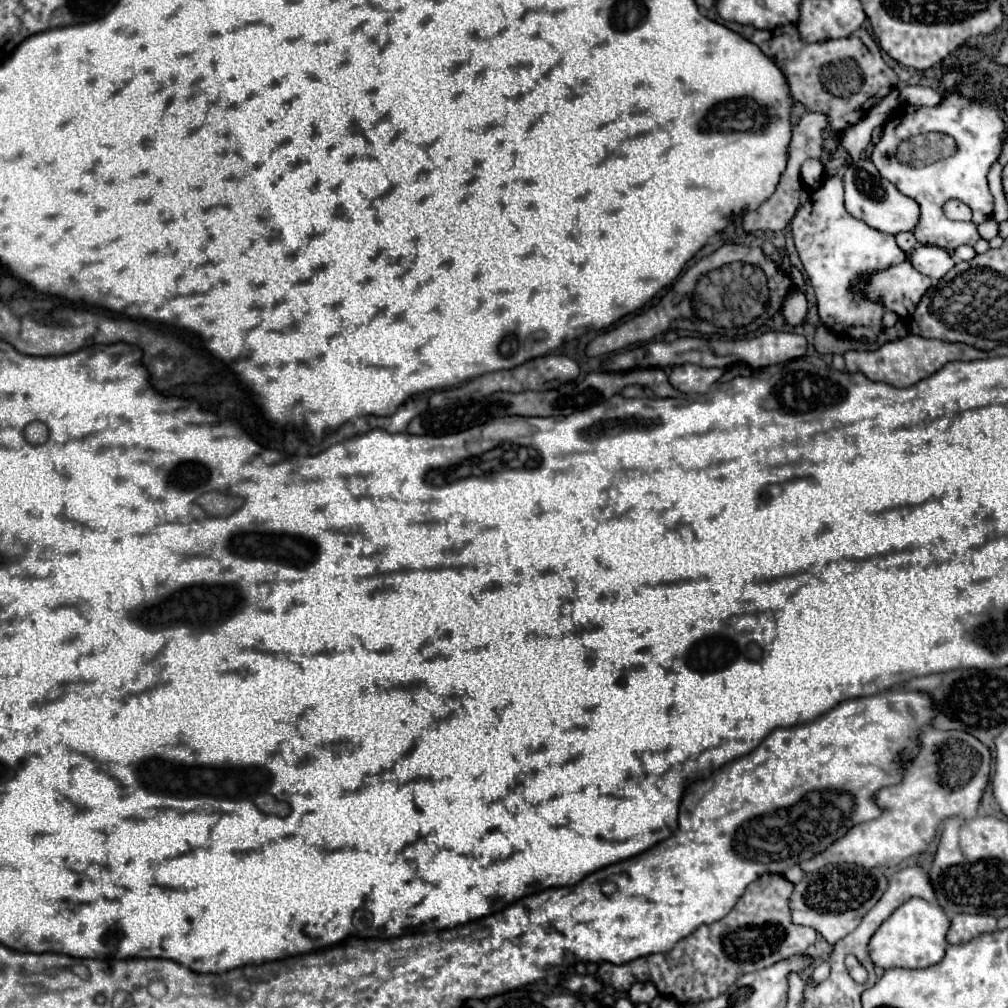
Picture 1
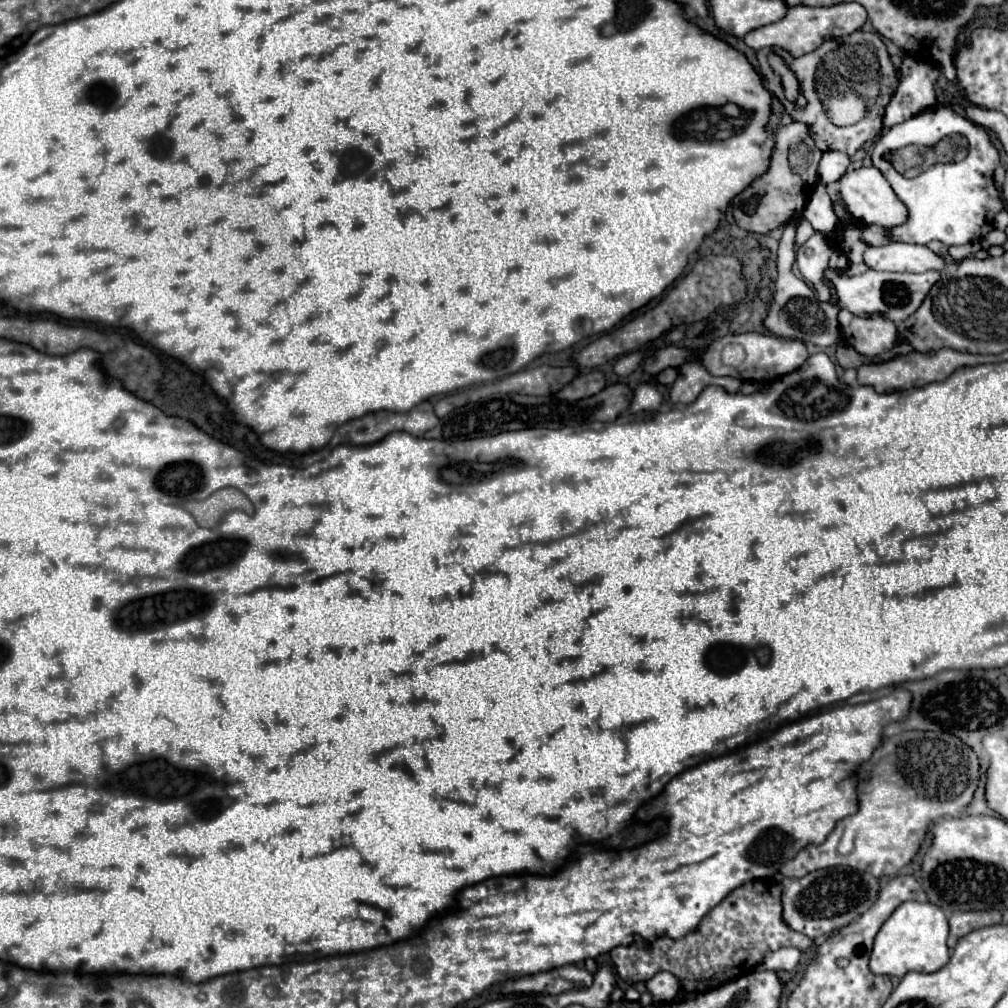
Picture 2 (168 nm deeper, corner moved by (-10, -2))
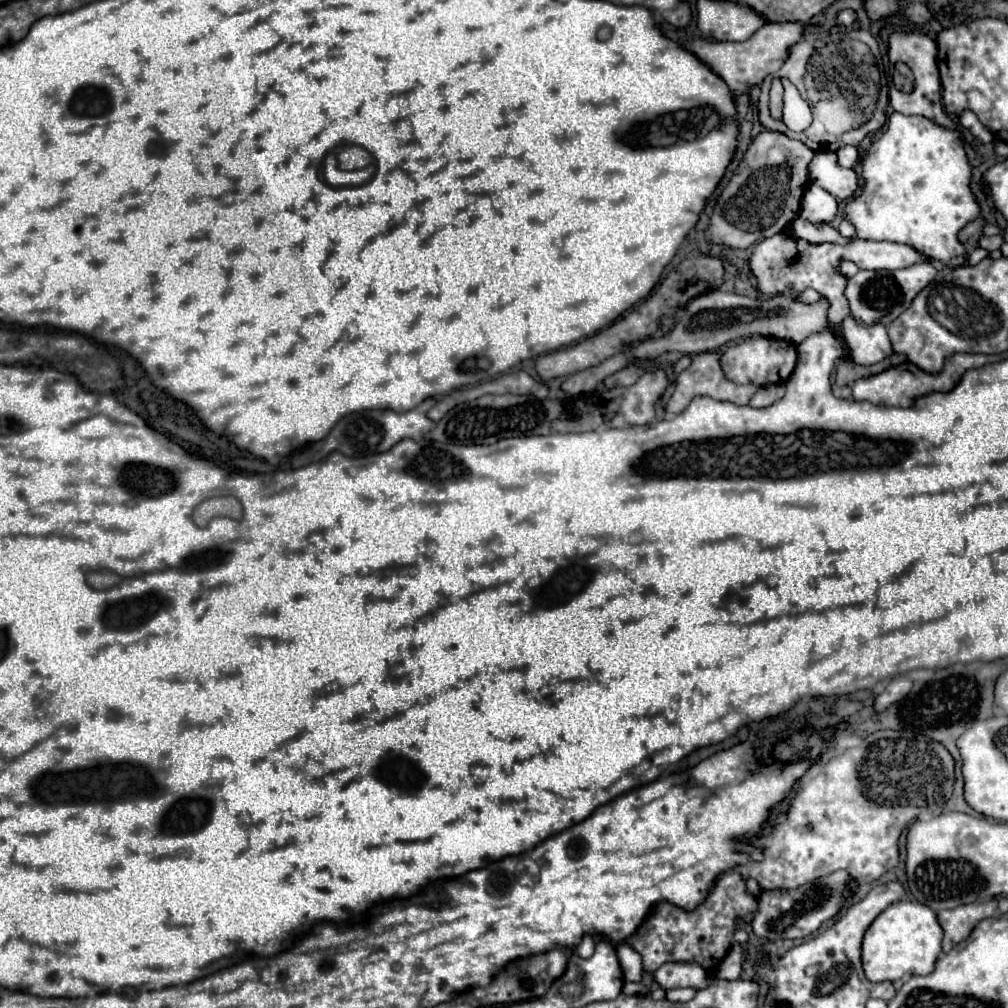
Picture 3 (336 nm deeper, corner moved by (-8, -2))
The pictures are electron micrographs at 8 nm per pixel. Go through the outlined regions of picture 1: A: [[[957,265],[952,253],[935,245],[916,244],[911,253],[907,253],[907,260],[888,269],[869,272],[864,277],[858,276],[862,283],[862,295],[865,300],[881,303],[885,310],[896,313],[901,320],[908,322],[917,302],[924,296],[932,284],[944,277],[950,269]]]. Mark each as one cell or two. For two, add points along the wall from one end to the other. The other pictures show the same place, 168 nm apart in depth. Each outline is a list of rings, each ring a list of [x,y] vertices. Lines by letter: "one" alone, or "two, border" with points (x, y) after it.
A: two, border (907, 259), (917, 271), (926, 275), (933, 283)

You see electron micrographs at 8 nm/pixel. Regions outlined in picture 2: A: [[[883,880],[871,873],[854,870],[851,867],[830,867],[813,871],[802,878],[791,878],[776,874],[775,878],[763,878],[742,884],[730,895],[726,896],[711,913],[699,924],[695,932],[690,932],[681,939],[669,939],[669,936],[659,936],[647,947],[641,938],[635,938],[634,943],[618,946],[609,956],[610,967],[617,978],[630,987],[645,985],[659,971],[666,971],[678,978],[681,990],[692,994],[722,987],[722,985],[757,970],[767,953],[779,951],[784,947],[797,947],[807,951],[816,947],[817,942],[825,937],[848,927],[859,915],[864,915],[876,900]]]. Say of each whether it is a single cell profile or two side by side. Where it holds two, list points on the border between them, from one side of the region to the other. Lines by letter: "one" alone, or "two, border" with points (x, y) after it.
A: two, border (773, 879), (782, 885), (781, 903), (783, 920), (795, 930), (817, 941)

